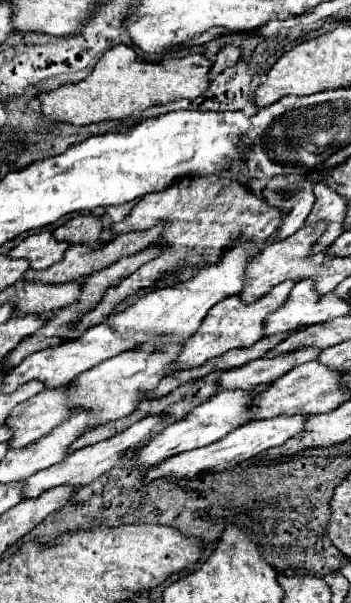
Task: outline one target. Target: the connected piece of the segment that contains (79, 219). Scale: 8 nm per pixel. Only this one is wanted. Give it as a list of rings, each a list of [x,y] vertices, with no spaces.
[[[76,216],[54,230],[54,238],[66,240],[70,244],[86,244],[92,248],[98,248],[102,242],[102,222],[98,216]]]

